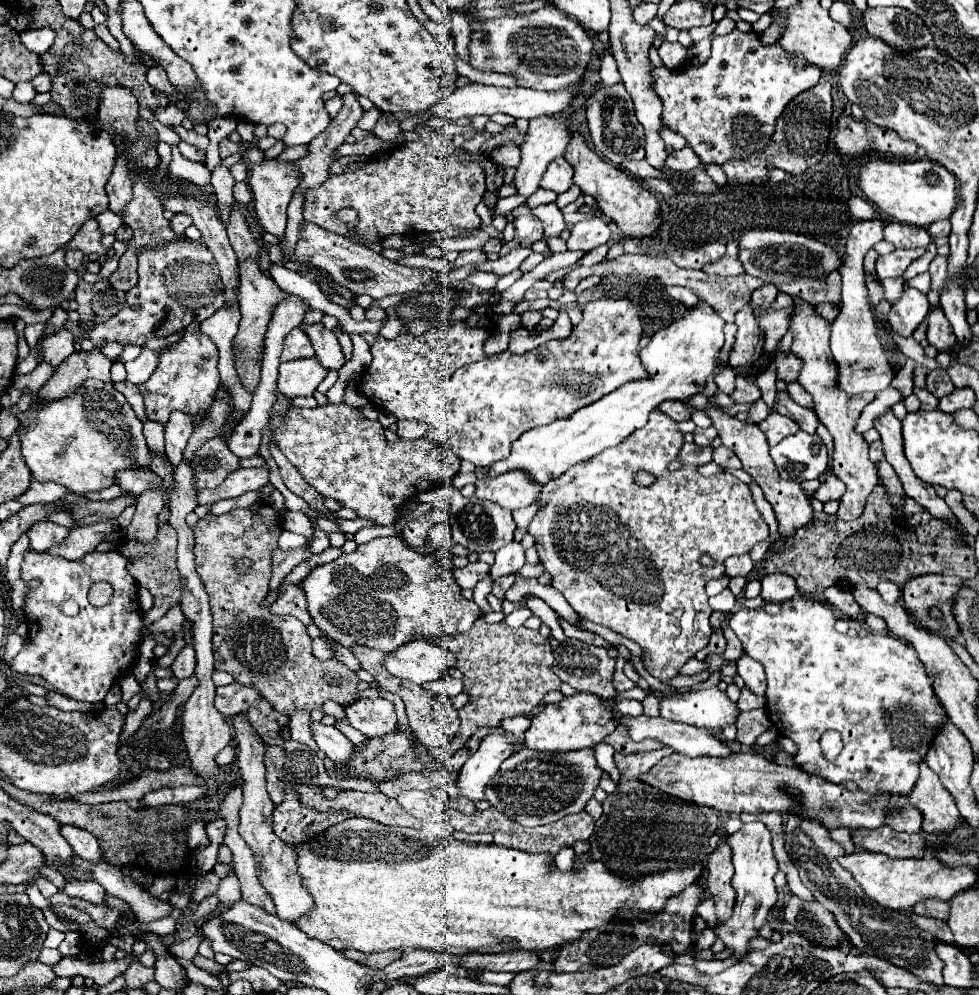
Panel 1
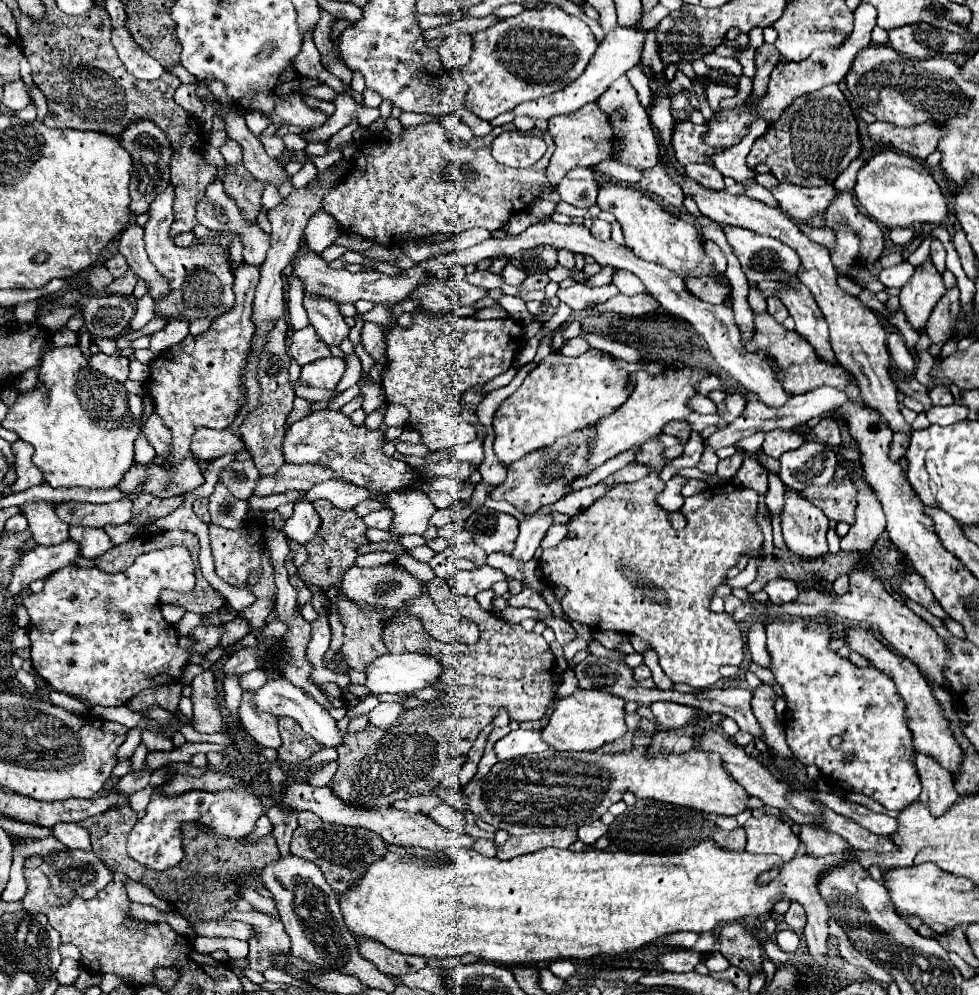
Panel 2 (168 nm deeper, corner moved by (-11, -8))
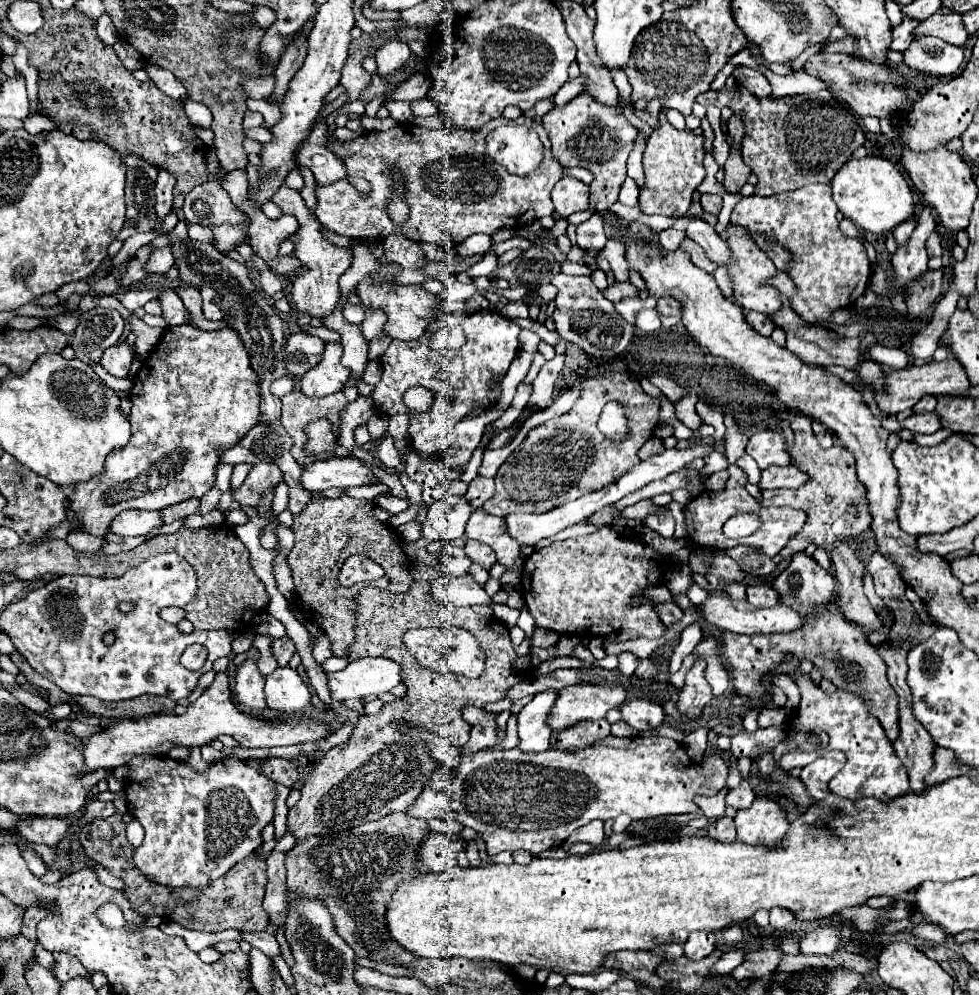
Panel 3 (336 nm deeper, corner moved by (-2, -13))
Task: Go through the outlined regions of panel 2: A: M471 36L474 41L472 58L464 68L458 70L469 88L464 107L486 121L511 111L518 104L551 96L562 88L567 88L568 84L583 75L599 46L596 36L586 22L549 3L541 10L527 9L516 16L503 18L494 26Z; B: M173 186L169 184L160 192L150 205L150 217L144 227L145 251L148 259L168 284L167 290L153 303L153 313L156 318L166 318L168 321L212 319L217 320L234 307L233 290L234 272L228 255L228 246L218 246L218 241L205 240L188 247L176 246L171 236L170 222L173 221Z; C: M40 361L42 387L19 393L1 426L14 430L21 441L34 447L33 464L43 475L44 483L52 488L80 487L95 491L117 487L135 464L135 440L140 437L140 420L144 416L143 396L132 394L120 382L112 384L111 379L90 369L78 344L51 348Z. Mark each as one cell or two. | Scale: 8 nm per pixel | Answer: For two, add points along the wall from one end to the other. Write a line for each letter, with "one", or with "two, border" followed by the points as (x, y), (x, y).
A: one
B: one
C: one

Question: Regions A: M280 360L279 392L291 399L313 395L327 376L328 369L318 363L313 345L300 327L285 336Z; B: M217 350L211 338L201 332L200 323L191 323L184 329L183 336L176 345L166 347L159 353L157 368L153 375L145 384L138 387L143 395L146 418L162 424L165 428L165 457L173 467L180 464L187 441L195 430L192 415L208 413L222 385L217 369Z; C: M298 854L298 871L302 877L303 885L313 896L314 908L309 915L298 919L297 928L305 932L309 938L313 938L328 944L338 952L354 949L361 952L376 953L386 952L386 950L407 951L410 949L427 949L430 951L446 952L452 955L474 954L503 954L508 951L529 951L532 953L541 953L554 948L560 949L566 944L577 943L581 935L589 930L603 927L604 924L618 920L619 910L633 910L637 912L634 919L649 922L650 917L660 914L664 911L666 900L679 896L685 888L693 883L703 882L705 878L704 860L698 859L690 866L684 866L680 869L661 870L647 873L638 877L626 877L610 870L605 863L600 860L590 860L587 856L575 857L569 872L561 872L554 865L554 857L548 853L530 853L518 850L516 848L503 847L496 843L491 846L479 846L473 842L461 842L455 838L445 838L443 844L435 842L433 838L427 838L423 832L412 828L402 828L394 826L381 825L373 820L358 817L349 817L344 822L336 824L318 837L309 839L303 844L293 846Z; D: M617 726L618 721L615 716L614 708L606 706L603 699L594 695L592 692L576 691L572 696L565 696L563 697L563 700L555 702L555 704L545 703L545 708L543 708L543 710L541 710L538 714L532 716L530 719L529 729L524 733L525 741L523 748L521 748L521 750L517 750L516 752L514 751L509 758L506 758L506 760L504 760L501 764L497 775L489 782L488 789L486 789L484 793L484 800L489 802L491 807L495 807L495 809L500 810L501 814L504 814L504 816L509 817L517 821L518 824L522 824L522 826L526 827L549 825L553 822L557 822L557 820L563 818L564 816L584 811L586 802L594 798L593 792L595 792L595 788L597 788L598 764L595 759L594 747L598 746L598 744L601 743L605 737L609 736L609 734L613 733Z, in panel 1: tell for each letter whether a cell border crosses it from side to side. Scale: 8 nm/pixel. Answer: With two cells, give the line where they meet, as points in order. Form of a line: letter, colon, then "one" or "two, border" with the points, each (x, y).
A: two, border (314, 356), (290, 359), (282, 363)
B: two, border (191, 415), (175, 410), (169, 416), (164, 427)
C: one
D: two, border (524, 746), (534, 750), (550, 752), (579, 750), (585, 747), (593, 748)

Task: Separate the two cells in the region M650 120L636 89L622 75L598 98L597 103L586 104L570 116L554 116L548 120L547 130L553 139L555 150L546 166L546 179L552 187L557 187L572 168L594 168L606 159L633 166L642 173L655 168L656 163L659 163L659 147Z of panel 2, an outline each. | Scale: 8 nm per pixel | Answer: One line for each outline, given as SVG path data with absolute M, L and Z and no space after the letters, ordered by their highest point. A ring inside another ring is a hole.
M622 75L619 80L614 81L603 96L598 98L597 104L609 118L609 127L613 134L612 141L610 141L611 159L620 164L633 166L642 173L655 168L656 163L659 163L659 147L654 137L655 131L650 123L647 109L643 108L636 89L633 88L631 82L627 81L627 77Z
M597 103L586 104L570 116L554 116L548 120L547 128L555 145L555 150L545 171L546 179L552 187L557 187L572 168L594 168L599 162L611 159L610 141L612 141L613 134L609 127L609 118L604 111L601 111L600 105Z

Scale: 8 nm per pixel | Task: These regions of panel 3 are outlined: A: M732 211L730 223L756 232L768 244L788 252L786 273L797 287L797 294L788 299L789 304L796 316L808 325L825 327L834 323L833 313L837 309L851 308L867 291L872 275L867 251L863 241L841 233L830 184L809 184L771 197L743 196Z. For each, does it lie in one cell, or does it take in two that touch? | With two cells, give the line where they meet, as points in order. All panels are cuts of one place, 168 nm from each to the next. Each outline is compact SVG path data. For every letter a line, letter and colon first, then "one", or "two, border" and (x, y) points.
A: one

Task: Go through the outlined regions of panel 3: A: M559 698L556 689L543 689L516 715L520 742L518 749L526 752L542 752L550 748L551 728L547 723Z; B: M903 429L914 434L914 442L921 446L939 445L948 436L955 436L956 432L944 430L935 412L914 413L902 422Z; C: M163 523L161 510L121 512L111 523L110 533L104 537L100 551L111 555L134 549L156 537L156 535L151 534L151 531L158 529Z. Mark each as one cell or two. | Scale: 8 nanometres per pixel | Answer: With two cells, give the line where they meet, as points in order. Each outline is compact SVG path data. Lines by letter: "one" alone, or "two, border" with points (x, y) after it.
A: one
B: two, border (942, 429), (931, 433), (914, 434)
C: two, border (110, 533), (113, 532), (123, 536), (150, 534)

